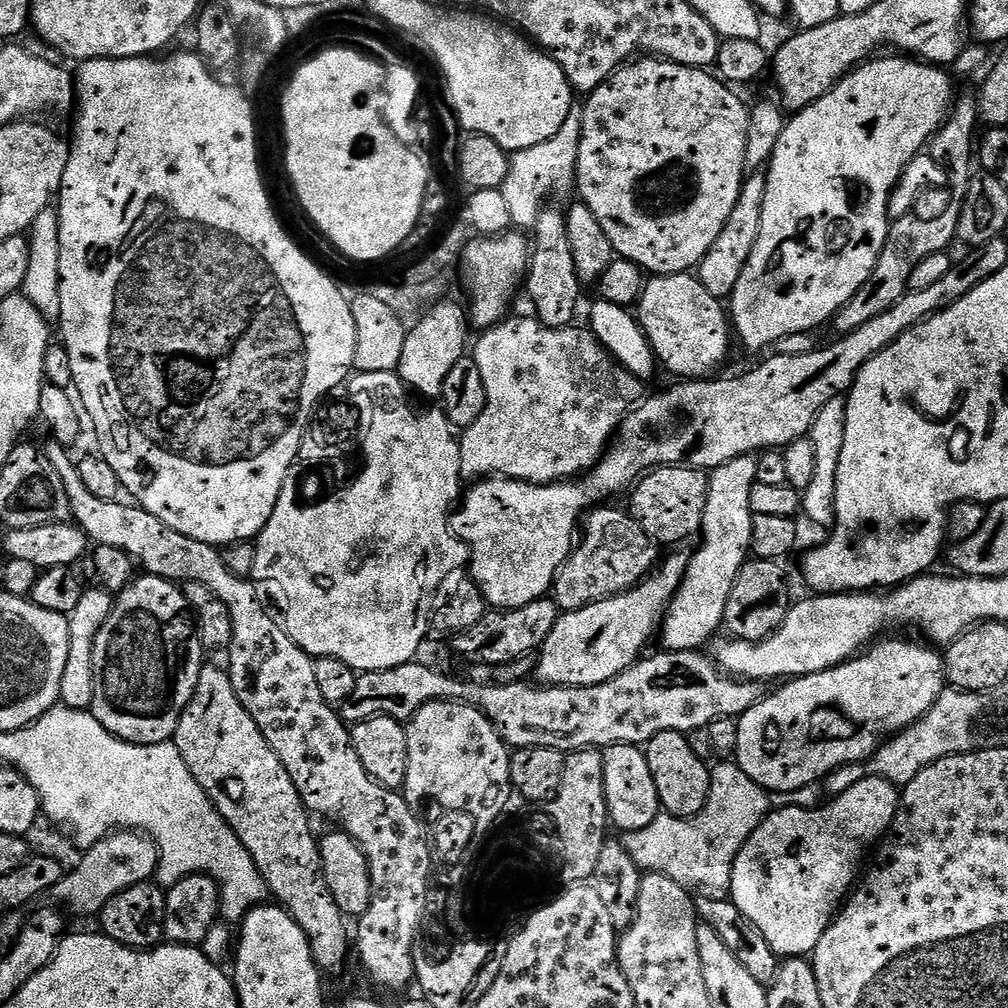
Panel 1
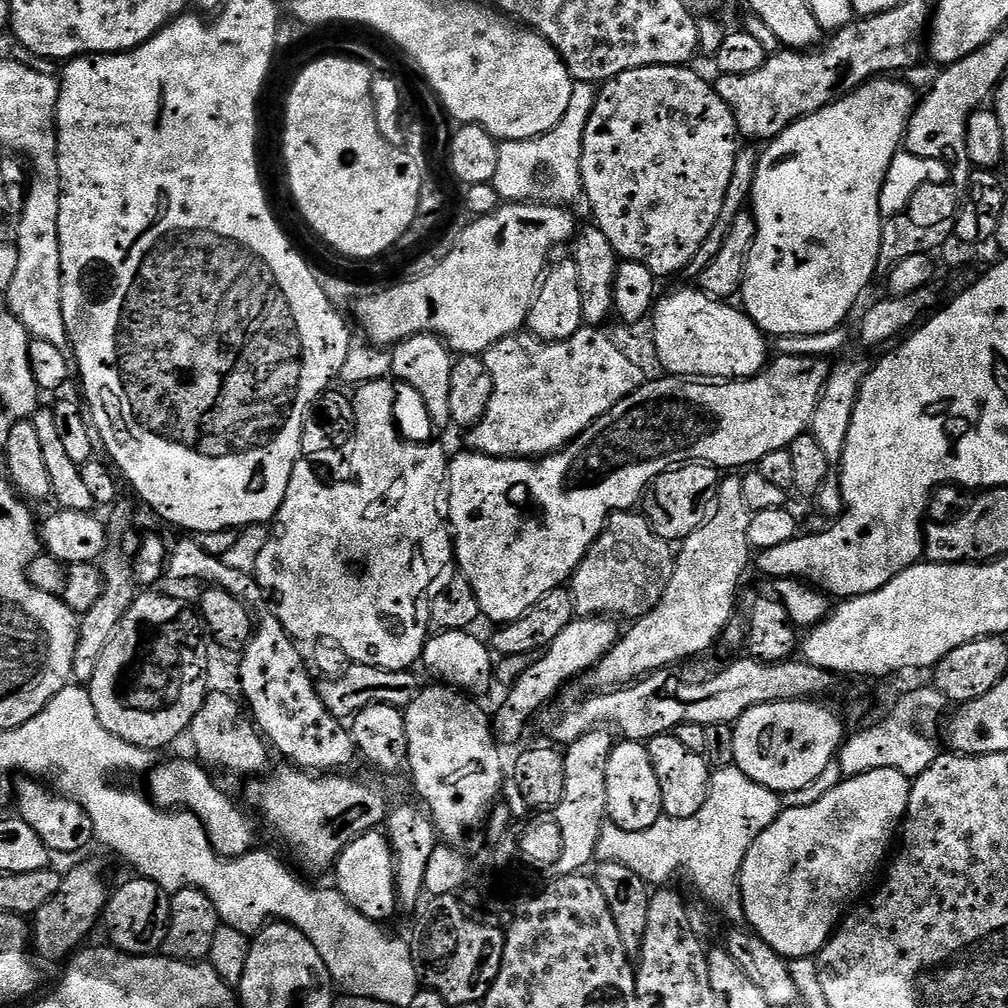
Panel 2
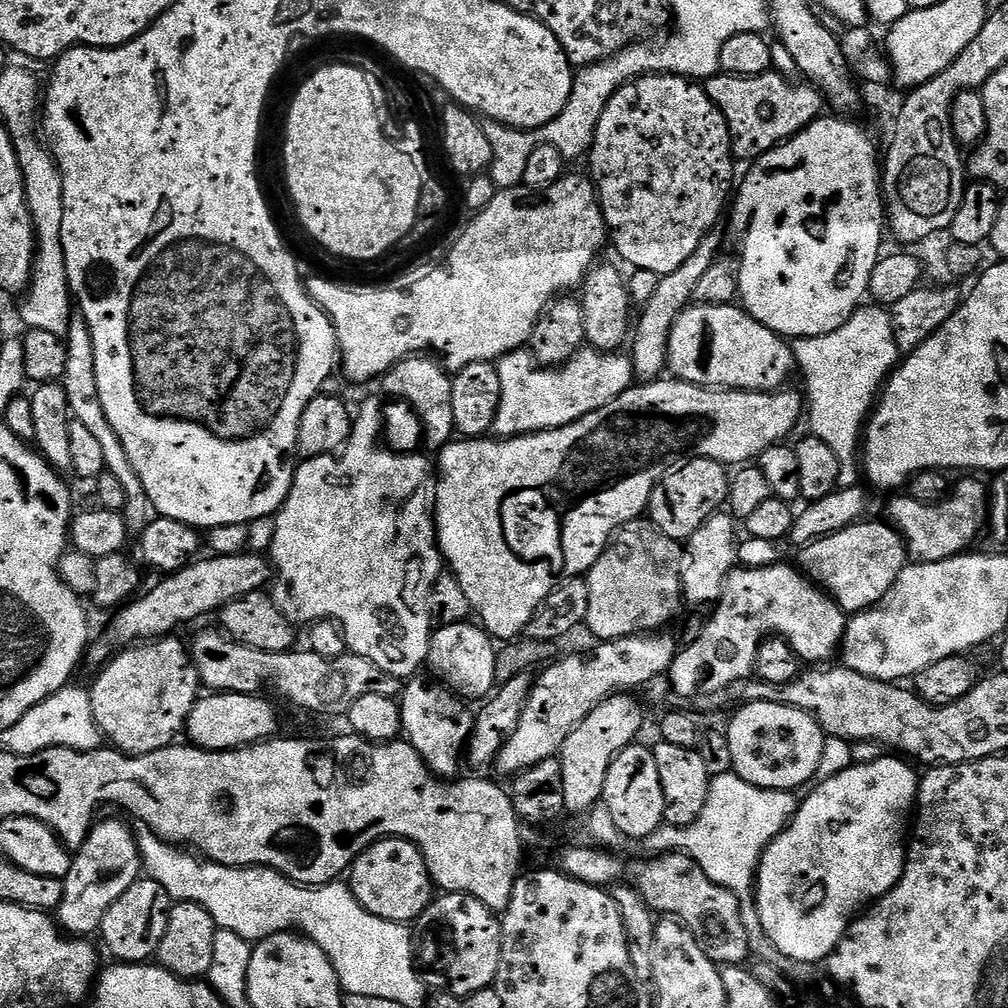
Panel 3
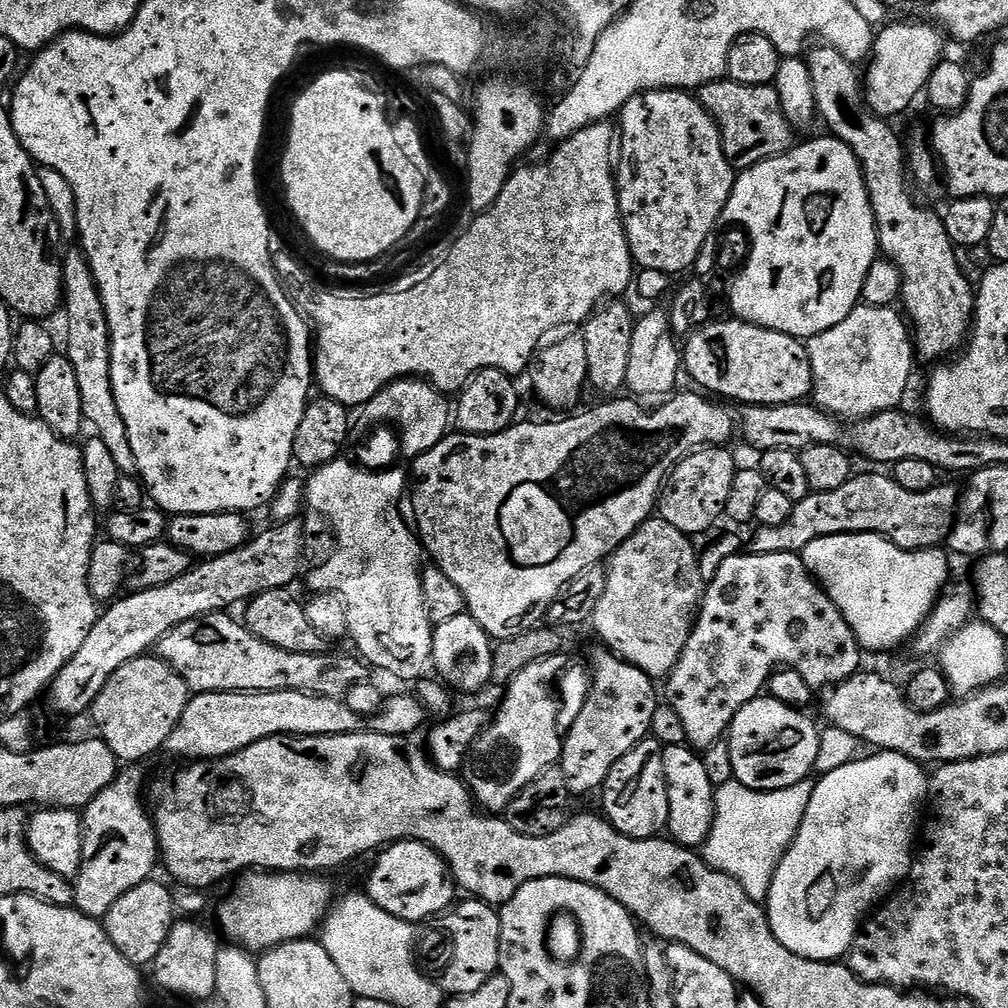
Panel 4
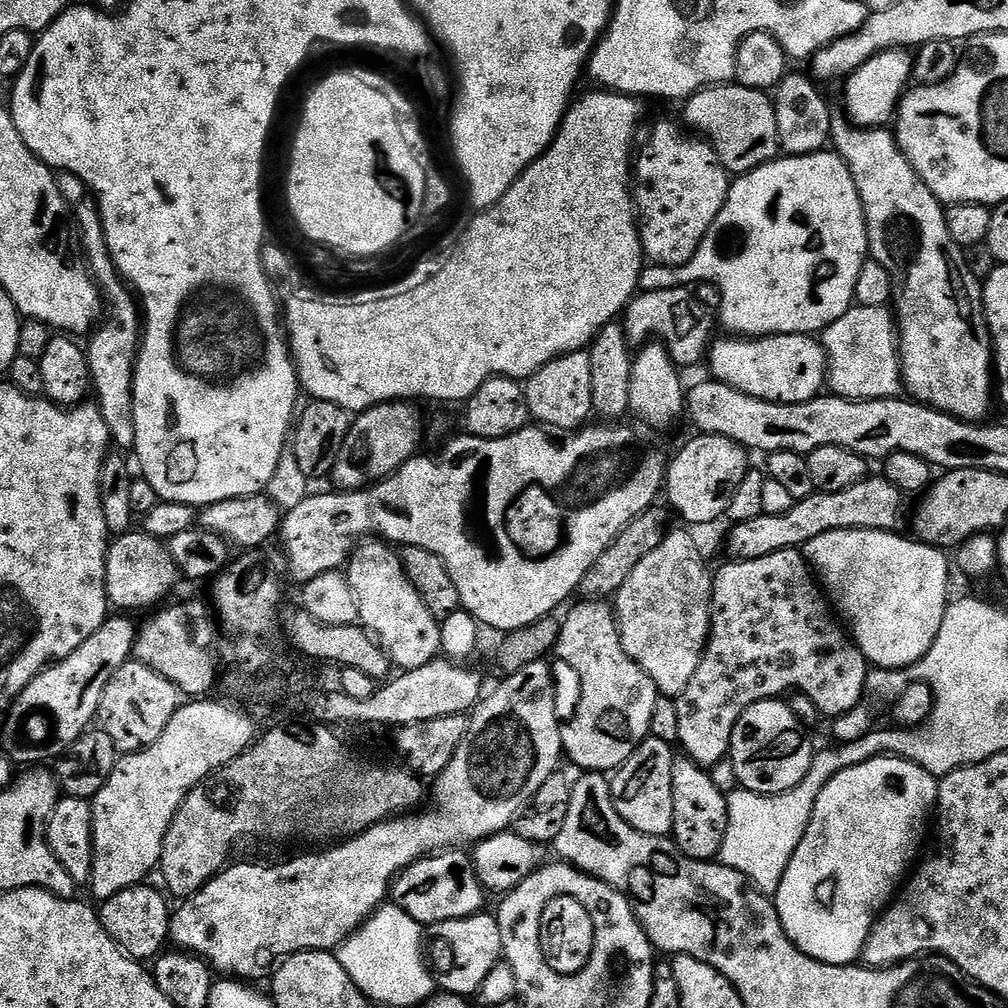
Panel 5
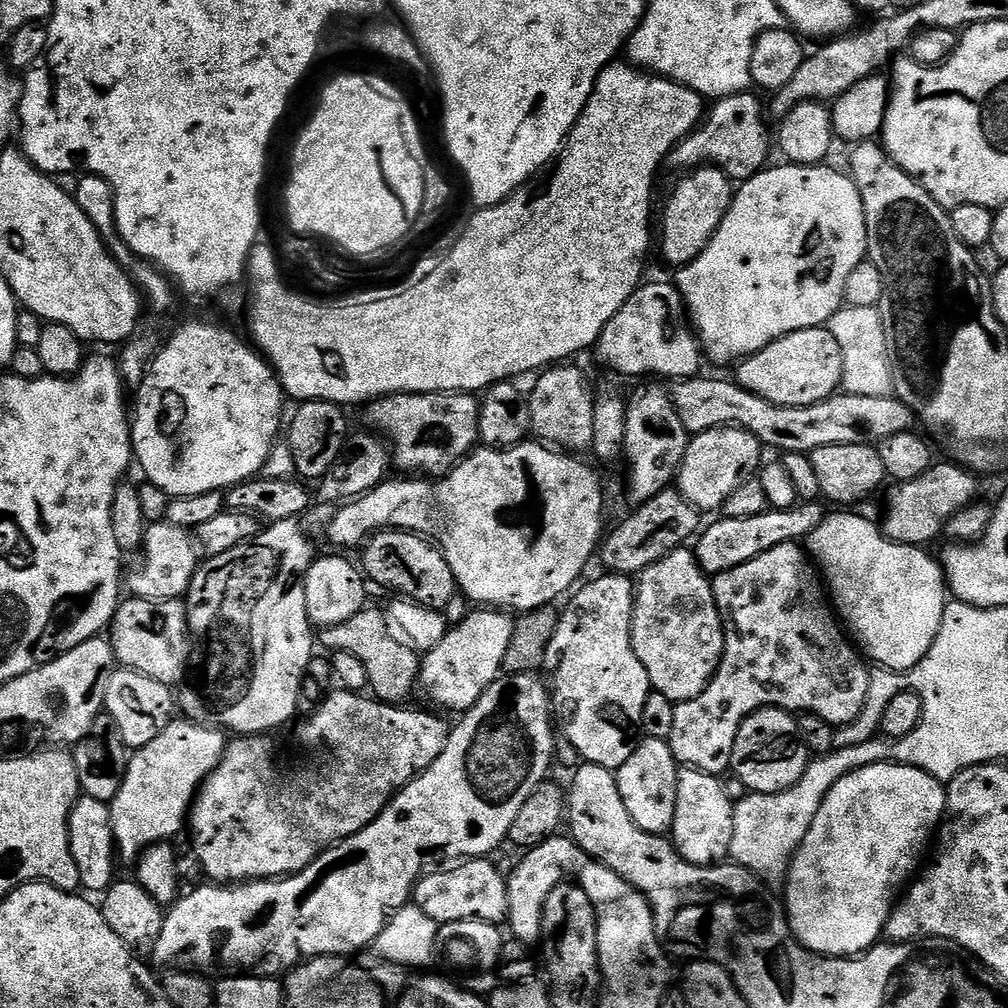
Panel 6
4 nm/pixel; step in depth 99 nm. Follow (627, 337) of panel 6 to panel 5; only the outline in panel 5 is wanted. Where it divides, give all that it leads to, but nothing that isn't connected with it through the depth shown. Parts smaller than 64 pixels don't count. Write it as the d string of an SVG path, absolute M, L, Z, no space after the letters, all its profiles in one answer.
M691 287L688 288L656 288L653 292L641 291L633 296L622 313L624 333L633 345L643 346L655 338L666 346L672 361L684 370L691 364L696 364L699 360L701 363L705 359L714 339L713 313L711 316L707 306L691 292Z

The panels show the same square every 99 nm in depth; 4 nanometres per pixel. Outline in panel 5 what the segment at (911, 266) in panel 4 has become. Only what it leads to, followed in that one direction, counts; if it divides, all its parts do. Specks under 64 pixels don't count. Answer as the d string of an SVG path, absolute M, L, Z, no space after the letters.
M836 114L832 118L830 144L846 162L846 166L854 178L854 186L858 190L860 201L864 207L864 221L868 227L868 250L871 259L882 262L882 266L886 266L886 270L890 270L890 278L892 279L891 307L894 309L894 323L898 333L902 384L907 395L919 403L928 405L929 408L937 408L940 412L956 416L959 420L983 421L987 417L984 415L992 408L992 400L994 404L994 353L992 351L992 335L988 333L988 320L984 316L984 289L981 277L978 278L972 273L972 268L968 265L967 258L964 257L967 256L965 249L956 244L954 238L950 238L950 230L946 226L946 218L944 217L945 205L941 204L938 198L934 198L934 194L930 194L926 182L922 182L922 178L918 178L914 166L910 166L906 154L900 149L900 143L896 141L895 135L887 127L857 128L850 123L847 115Z

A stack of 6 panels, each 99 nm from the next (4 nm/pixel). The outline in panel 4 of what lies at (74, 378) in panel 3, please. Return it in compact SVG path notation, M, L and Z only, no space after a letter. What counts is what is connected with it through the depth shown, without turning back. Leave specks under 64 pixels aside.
M79 247L65 251L62 256L64 269L64 299L62 312L68 315L68 349L66 355L70 366L74 366L74 375L78 378L78 391L82 394L82 414L87 427L106 442L118 470L122 474L136 472L134 450L130 450L130 438L126 434L126 422L118 414L118 402L114 402L114 390L110 378L110 338L108 323L102 306L102 298L96 289L88 260Z

